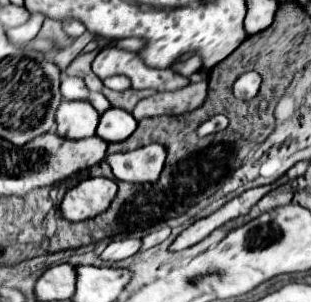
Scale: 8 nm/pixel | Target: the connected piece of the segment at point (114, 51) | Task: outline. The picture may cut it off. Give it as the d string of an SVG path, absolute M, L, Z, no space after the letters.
M102 48L96 56L96 76L100 80L114 76L114 74L124 74L130 78L132 88L142 90L142 88L154 88L154 90L178 90L188 84L188 78L174 74L170 68L168 70L158 70L158 68L148 68L138 54L120 50L120 48Z

